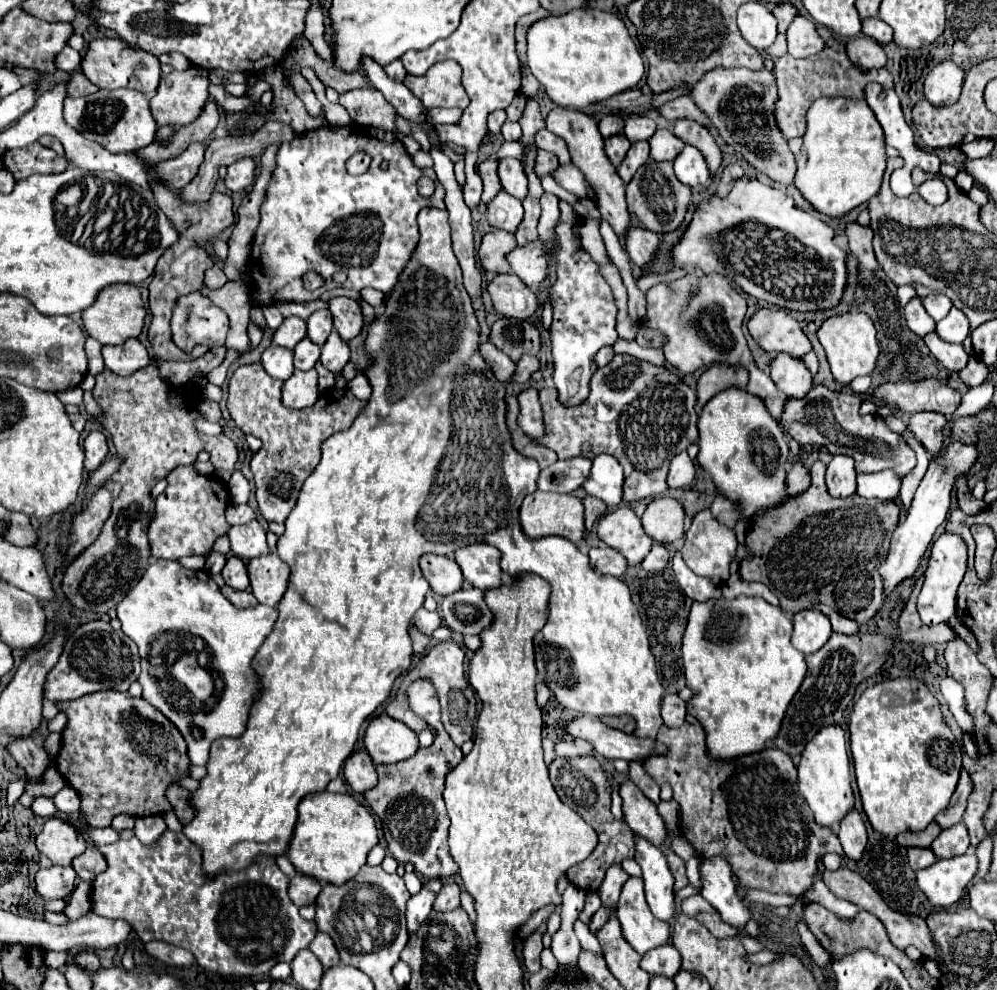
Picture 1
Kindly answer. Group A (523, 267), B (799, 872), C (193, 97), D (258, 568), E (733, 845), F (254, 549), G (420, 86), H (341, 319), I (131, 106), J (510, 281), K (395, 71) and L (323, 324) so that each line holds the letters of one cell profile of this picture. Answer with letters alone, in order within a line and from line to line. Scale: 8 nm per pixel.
A
B E
C
D
F
G
H
I
J
K
L

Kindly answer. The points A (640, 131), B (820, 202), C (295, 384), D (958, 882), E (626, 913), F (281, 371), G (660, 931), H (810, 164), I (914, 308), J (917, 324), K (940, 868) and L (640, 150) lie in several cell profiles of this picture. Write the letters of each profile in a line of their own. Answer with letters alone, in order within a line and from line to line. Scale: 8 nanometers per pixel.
A
B H
C
D K
E G
F
I J
L

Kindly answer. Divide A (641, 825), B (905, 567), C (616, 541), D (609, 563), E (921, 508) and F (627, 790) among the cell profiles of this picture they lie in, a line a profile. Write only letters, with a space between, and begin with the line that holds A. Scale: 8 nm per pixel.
A F
B E
C
D

